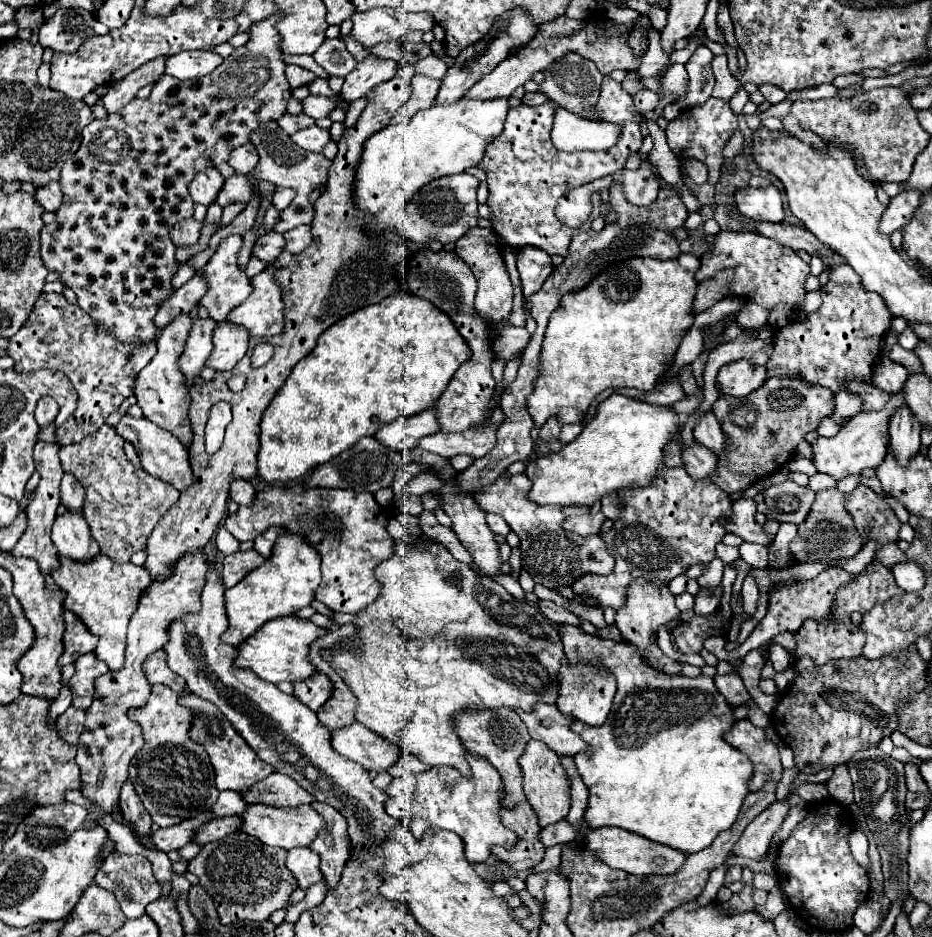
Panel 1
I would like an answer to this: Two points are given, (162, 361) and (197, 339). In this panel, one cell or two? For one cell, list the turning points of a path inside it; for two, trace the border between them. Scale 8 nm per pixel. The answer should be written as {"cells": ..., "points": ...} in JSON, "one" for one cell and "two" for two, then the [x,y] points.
{"cells":"two","points":[[189,388],[186,376],[180,369],[179,360],[182,356],[194,315]]}

